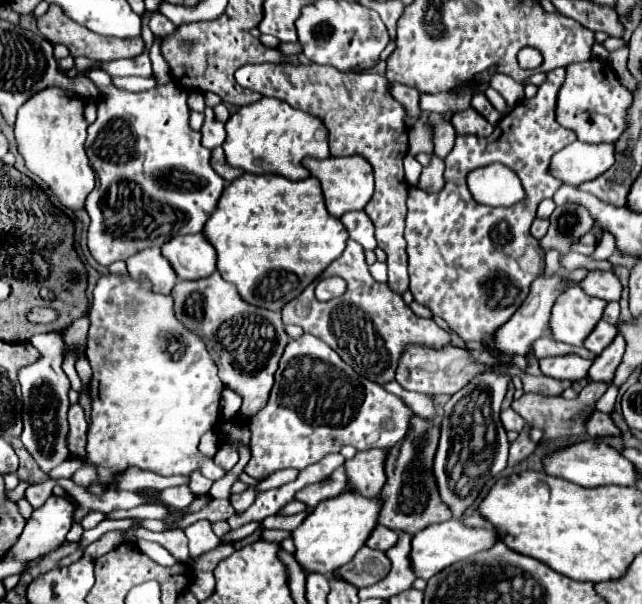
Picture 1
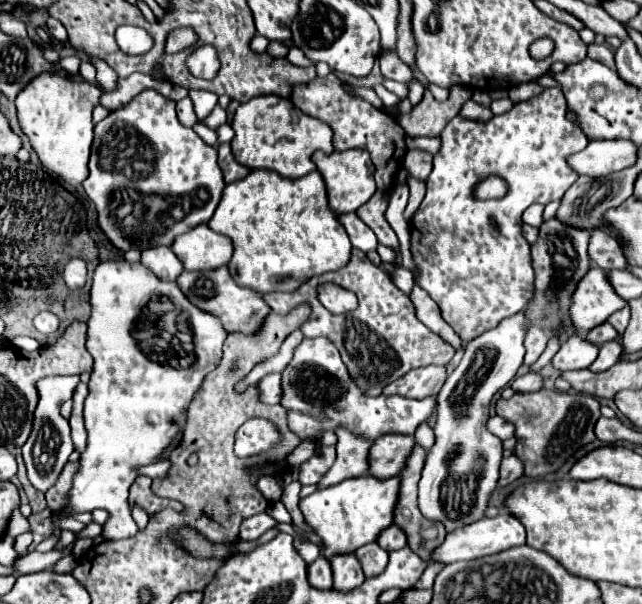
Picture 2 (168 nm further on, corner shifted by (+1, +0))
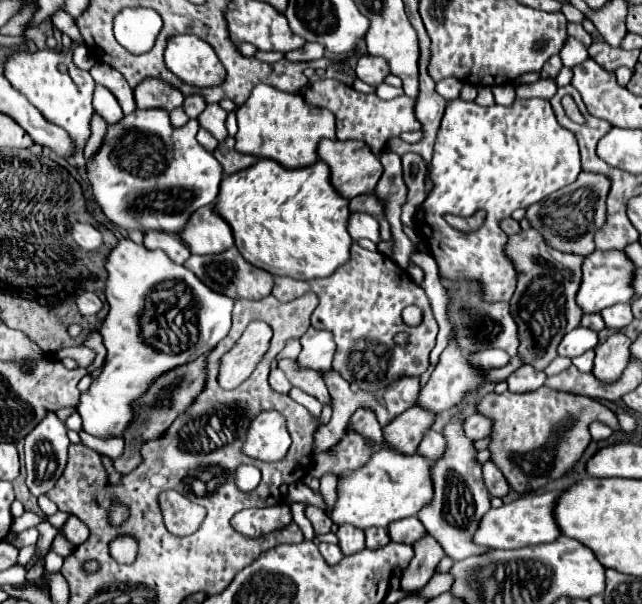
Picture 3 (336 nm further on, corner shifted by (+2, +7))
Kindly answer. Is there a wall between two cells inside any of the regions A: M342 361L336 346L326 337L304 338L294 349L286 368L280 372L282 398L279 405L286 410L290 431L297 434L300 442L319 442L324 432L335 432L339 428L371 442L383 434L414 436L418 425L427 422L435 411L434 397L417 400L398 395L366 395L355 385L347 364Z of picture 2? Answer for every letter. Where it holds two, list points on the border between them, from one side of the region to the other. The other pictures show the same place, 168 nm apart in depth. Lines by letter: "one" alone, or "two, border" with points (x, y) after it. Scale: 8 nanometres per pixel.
A: one

